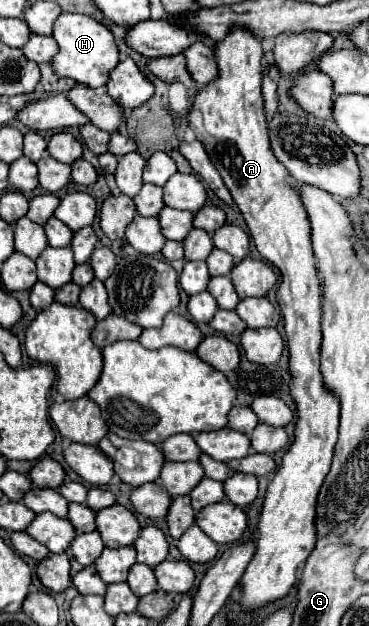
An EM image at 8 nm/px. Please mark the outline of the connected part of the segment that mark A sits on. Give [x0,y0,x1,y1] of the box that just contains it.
[189,29,341,609]

